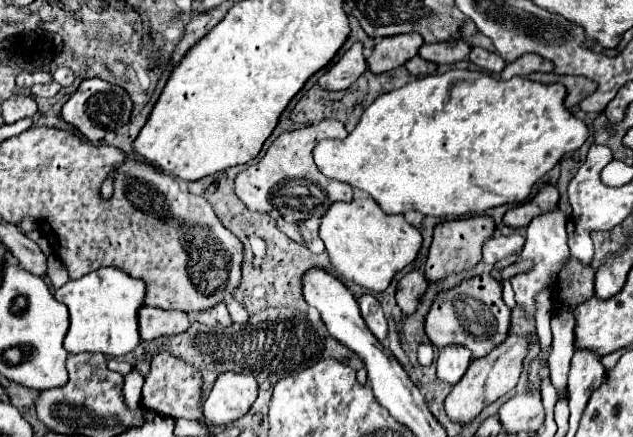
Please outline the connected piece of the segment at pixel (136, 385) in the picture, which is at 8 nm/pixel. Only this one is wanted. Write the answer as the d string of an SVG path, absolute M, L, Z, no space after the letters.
M133 369L129 375L125 375L125 385L123 385L125 405L131 411L137 411L141 405L141 389L143 389L143 377L139 375L137 369Z

